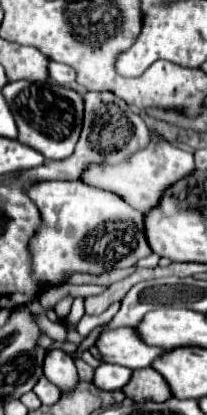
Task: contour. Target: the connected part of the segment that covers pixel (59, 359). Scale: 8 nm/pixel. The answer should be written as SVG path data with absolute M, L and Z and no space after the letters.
M51 349L45 357L45 377L55 383L61 391L71 389L77 383L77 369L73 357L61 349Z

